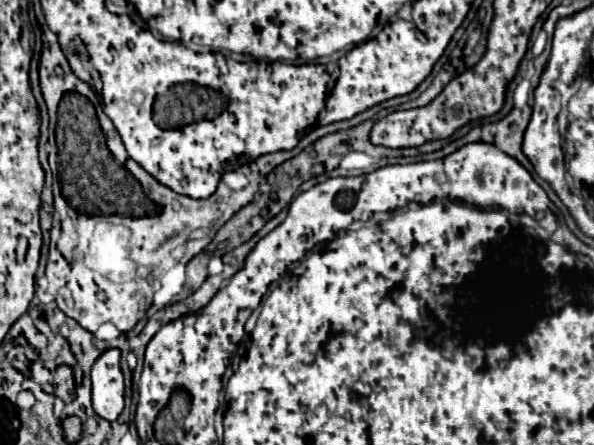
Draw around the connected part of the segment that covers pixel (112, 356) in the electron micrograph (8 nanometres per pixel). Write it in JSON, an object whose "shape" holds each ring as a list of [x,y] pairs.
{"shape":[[[106,349],[92,365],[92,405],[94,411],[114,421],[124,409],[124,377],[120,369],[120,349]]]}

